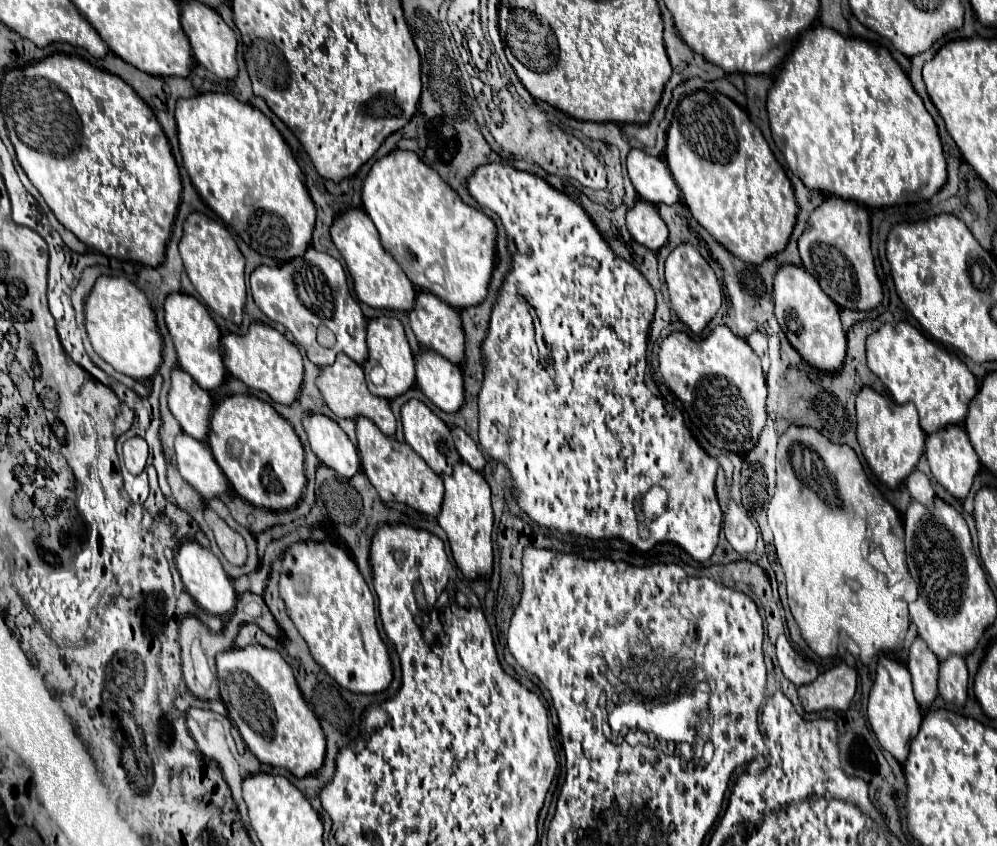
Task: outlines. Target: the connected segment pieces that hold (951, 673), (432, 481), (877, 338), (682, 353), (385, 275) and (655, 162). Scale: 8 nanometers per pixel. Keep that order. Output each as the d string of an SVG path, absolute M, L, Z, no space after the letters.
M951 654L941 664L939 674L939 694L945 702L963 706L967 700L967 666L965 660L957 654Z
M359 418L357 450L361 456L363 472L367 474L367 478L371 480L383 502L401 502L427 516L437 516L441 512L443 480L435 472L431 472L431 468L423 462L423 458L419 458L419 454L411 450L405 442L387 438L369 418Z
M907 322L883 324L879 332L867 338L867 364L873 374L887 386L897 404L913 402L919 412L919 422L925 434L933 434L951 424L961 424L967 416L967 406L977 394L977 378L941 344L923 336Z
M715 326L705 340L693 340L685 332L669 334L659 352L659 370L667 386L683 402L691 422L721 450L749 452L767 420L765 374L759 356L727 326Z
M353 208L341 214L331 226L331 238L345 258L345 264L353 276L357 298L361 302L369 304L371 308L389 308L389 310L403 310L403 312L409 312L415 308L417 290L413 282L399 268L393 256L381 246L379 232L365 210Z
M631 148L627 156L627 172L643 200L651 204L675 204L681 200L681 190L675 184L665 160Z

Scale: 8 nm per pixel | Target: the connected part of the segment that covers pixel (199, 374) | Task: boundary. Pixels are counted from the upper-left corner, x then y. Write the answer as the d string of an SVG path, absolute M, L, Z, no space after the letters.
M175 292L175 294L169 294L165 300L165 322L173 338L175 350L179 354L181 368L187 374L191 374L191 378L195 378L195 382L199 382L203 390L219 388L227 376L223 366L223 356L221 356L221 344L219 344L221 330L215 324L215 320L209 316L207 308L197 298Z

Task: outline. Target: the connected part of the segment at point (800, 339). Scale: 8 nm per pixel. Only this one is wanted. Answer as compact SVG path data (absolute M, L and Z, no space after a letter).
M781 266L773 284L775 316L791 346L819 372L837 372L847 356L847 338L839 320L839 306L819 290L819 284L801 266Z

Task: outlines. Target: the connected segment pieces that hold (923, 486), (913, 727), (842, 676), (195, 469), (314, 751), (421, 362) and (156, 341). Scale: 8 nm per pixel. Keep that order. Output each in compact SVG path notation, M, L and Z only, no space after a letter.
M913 470L909 474L909 478L907 478L907 490L913 496L913 500L921 502L927 508L933 506L933 502L935 502L935 490L931 486L931 480L923 472Z
M887 656L879 658L875 682L873 682L873 688L869 692L867 714L869 714L869 722L871 722L871 728L873 728L879 744L899 764L903 764L907 760L907 754L909 754L909 742L919 732L921 718L923 718L921 716L921 708L919 708L919 704L915 702L915 696L913 696L911 674L909 674L907 666L895 662L895 660L887 658Z
M845 662L825 670L813 682L797 688L799 702L807 712L847 710L857 690L857 674Z
M179 434L175 438L175 456L181 476L201 494L205 502L227 492L227 478L221 474L221 468L203 442L187 434Z
M233 648L217 658L219 694L231 722L239 728L247 748L269 766L281 766L293 776L317 774L325 762L325 734L311 714L295 682L291 666L273 648Z
M435 350L417 356L417 386L443 412L457 412L463 406L461 368Z
M99 276L85 302L85 326L95 352L117 372L135 380L155 376L163 360L163 340L157 332L151 302L133 282L123 276Z

